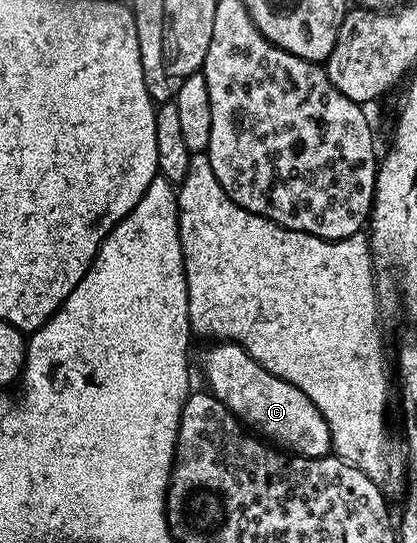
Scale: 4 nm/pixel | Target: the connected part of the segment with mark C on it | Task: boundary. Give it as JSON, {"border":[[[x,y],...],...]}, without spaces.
{"border":[[[216,340],[204,350],[200,370],[208,381],[207,393],[212,394],[230,413],[236,415],[245,427],[251,428],[261,439],[275,444],[279,449],[299,454],[301,458],[326,458],[332,450],[330,428],[322,412],[294,384],[266,372],[258,360],[227,340]]]}

